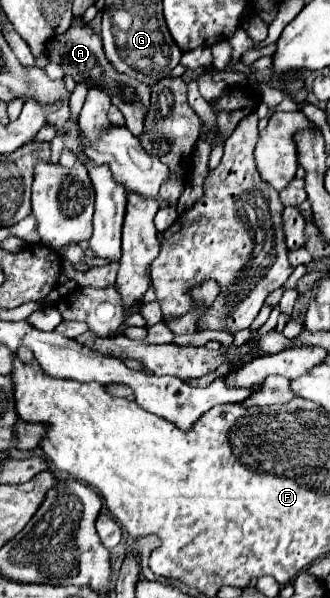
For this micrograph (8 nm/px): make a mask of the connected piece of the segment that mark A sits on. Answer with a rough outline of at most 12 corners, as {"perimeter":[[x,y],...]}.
{"perimeter":[[75,16],[49,40],[47,62],[87,88],[105,88],[141,134],[151,88],[119,74],[101,36]]}

